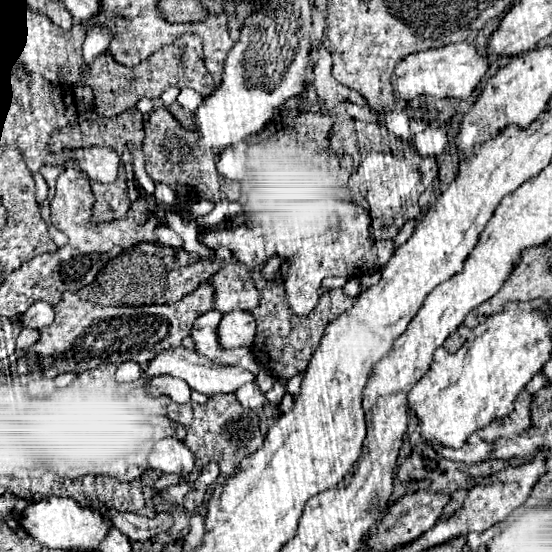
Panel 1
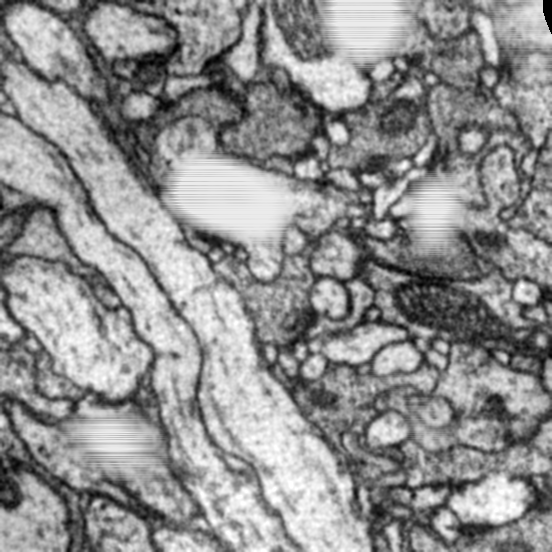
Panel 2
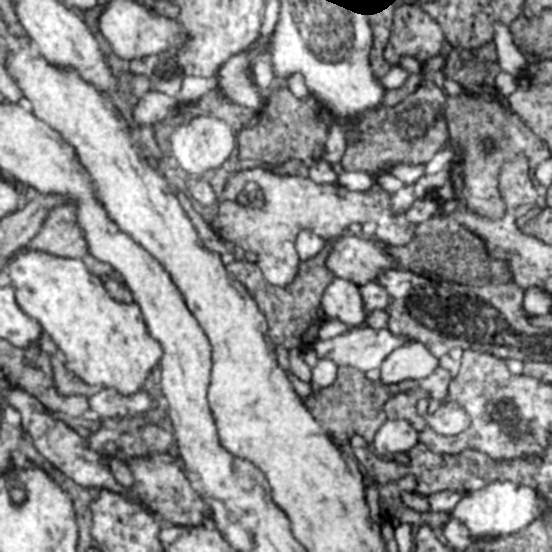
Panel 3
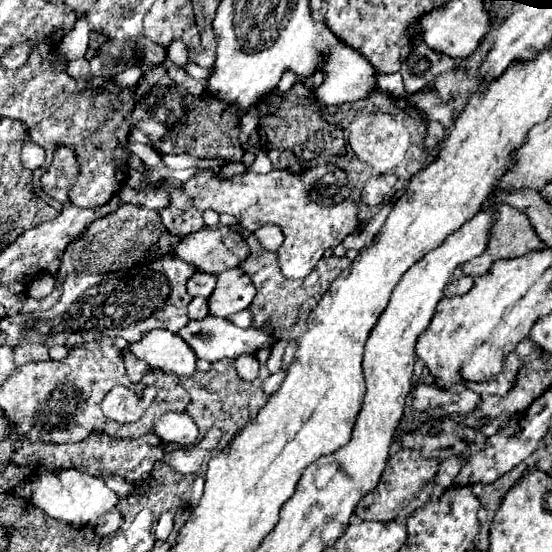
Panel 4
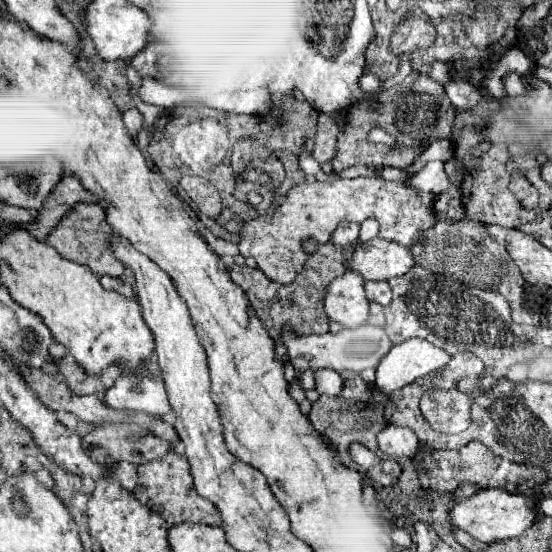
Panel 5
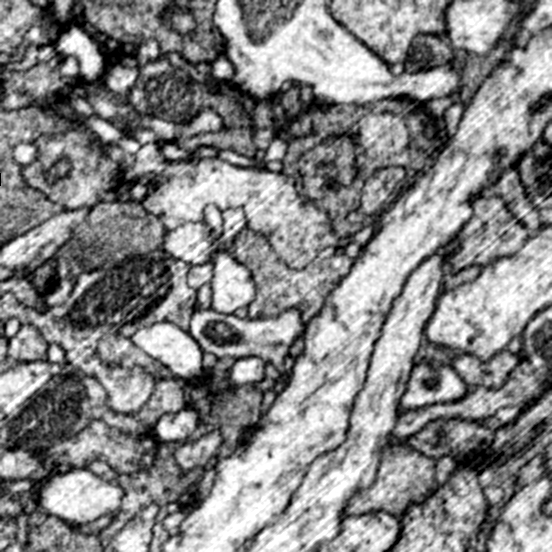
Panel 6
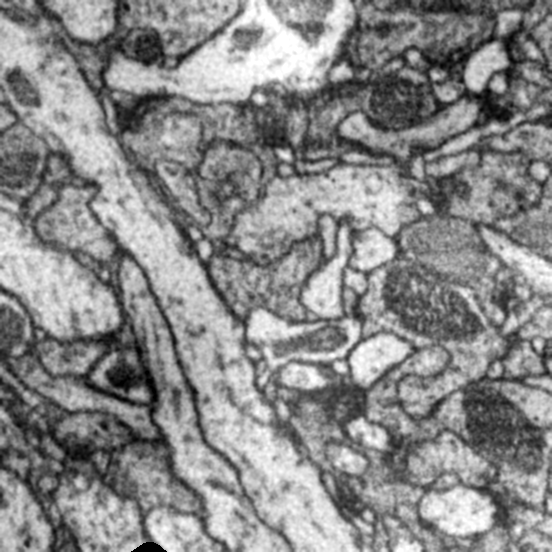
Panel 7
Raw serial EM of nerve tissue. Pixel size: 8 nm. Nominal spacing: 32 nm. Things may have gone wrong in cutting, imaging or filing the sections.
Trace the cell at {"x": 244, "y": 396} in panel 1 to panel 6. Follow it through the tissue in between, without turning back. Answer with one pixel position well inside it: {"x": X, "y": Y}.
{"x": 250, "y": 371}

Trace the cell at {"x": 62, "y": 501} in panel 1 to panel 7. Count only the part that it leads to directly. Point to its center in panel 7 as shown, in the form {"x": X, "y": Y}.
{"x": 463, "y": 512}

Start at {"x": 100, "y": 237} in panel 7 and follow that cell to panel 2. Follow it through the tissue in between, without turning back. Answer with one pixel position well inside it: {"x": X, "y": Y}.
{"x": 42, "y": 238}

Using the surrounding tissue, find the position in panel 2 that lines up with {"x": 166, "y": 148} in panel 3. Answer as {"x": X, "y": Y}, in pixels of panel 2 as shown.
{"x": 150, "y": 149}

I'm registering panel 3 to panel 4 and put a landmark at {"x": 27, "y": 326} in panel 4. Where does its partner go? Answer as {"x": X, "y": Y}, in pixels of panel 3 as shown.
{"x": 547, "y": 342}

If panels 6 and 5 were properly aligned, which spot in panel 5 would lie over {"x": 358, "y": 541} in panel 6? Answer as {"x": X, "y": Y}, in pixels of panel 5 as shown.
{"x": 212, "y": 551}

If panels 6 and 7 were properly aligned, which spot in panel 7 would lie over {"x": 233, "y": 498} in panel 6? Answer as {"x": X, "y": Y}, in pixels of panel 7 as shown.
{"x": 308, "y": 502}

